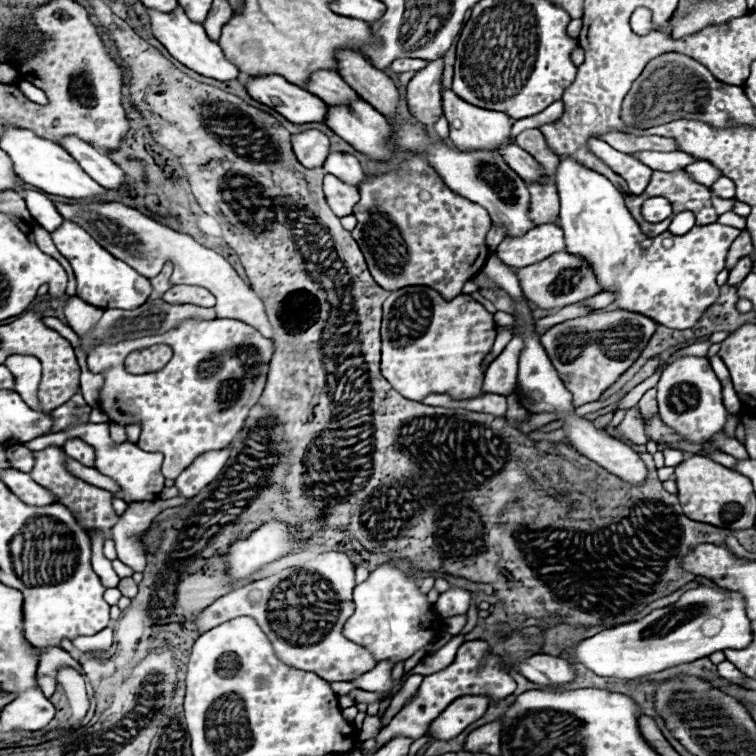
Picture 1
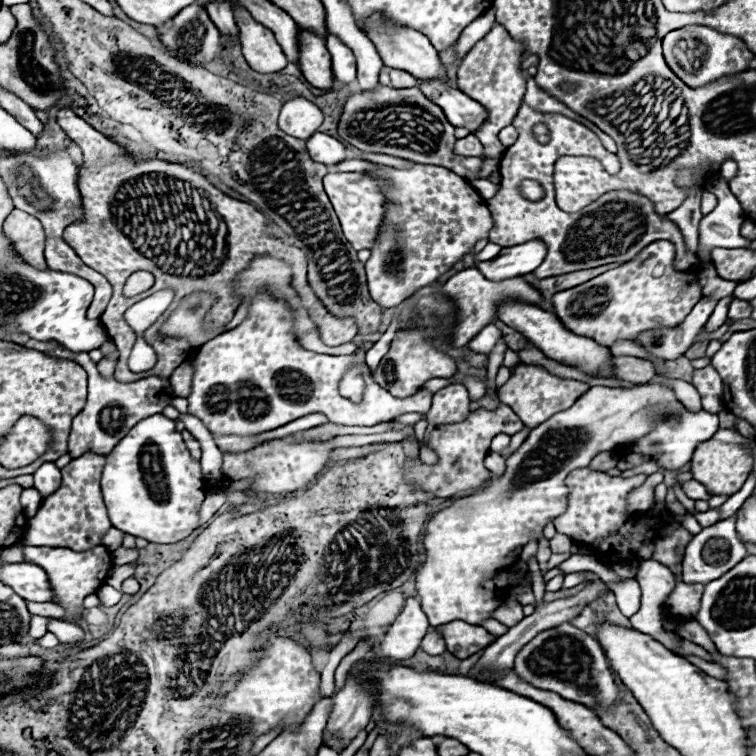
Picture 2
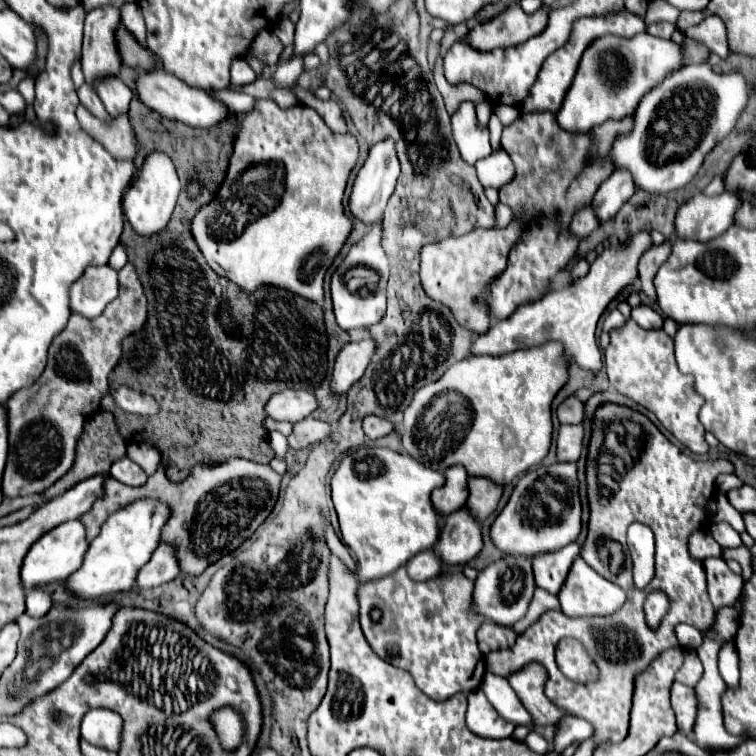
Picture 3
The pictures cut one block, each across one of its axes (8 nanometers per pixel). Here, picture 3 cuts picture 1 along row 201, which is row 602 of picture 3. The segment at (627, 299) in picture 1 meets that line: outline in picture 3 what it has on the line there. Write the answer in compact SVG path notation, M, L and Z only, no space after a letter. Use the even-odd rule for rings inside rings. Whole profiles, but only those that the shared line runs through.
M578 556L568 572L562 590L558 592L558 600L562 612L572 618L608 616L624 604L626 592L596 574Z

